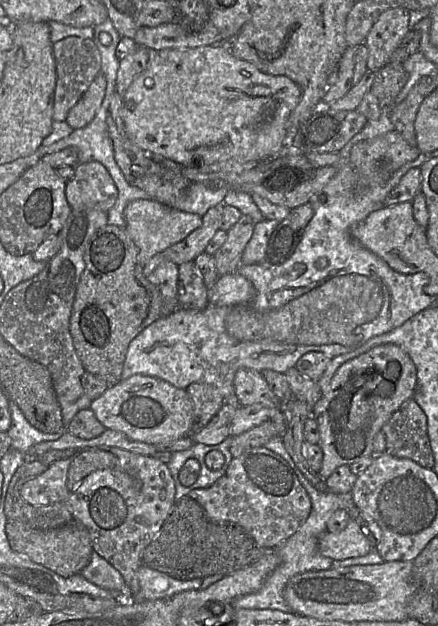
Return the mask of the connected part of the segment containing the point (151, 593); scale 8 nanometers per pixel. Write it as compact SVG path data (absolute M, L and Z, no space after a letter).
M141 565L138 570L138 579L140 592L137 597L148 601L168 598L187 590L200 589L203 580L203 578L197 578L180 581L144 565Z

